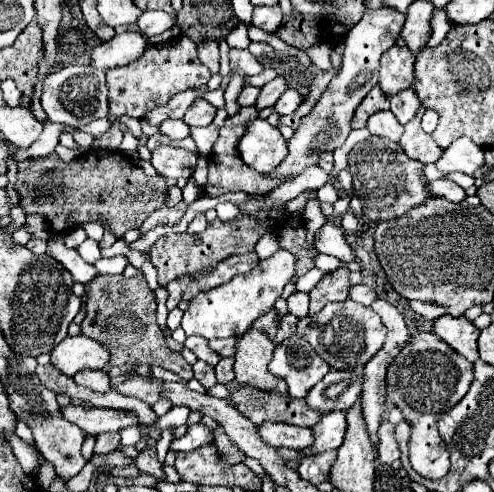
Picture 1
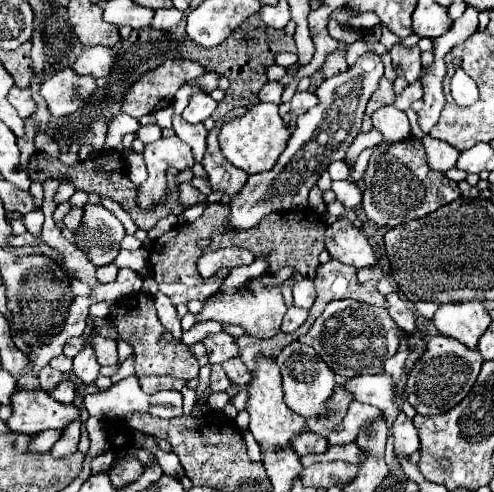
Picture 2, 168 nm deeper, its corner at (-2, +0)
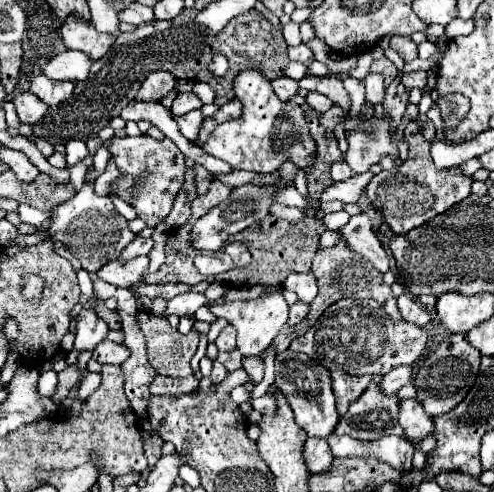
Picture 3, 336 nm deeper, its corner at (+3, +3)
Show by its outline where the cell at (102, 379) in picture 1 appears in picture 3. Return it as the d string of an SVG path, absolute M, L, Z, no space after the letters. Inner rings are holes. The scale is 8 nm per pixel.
M83 305L81 313L77 315L77 337L75 337L75 349L79 353L87 349L95 349L97 343L101 343L109 333L107 323L95 313L93 305Z

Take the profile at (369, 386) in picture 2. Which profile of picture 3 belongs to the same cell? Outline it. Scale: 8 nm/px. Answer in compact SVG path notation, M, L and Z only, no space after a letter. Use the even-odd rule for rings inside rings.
M401 365L401 367L389 371L389 373L383 375L381 381L379 381L381 391L383 391L385 395L397 393L405 383L411 381L411 375L413 375L413 367L409 367L409 365Z

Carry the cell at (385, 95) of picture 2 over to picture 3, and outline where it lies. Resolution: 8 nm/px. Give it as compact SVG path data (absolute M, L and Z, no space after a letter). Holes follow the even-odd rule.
M381 57L381 59L373 61L371 71L381 73L381 75L385 77L385 85L389 85L389 83L395 79L395 75L397 75L397 67L395 67L395 65L393 65L393 63L391 63L387 57Z

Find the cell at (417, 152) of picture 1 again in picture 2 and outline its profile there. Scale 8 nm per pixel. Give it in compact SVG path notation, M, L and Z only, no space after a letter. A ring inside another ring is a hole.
M424 136L422 146L427 155L428 165L432 170L438 170L438 172L446 172L448 168L452 168L460 154L450 144L444 144L442 140L432 138L432 136Z

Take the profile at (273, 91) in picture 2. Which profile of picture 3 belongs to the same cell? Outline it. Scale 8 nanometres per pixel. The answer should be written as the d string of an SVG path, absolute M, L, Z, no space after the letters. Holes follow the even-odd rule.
M281 77L281 79L273 81L271 87L273 87L275 95L277 95L281 101L289 101L289 99L291 99L293 95L297 95L297 91L299 91L297 81L293 81L293 79L289 79L289 77Z

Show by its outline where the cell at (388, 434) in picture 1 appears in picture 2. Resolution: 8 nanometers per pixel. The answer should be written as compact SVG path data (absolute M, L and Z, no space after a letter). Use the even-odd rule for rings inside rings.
M400 412L392 422L392 436L394 436L394 456L410 456L418 450L418 432L412 426L412 420Z

